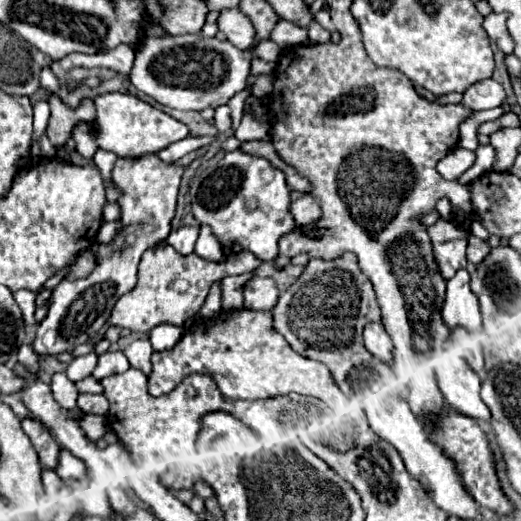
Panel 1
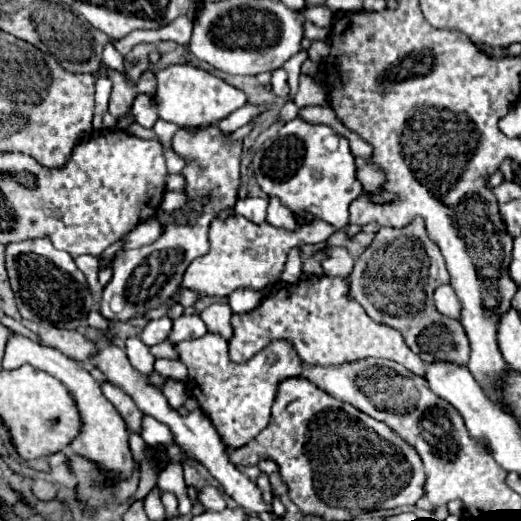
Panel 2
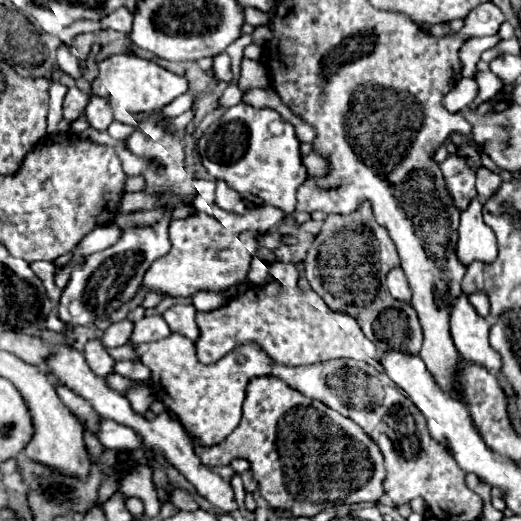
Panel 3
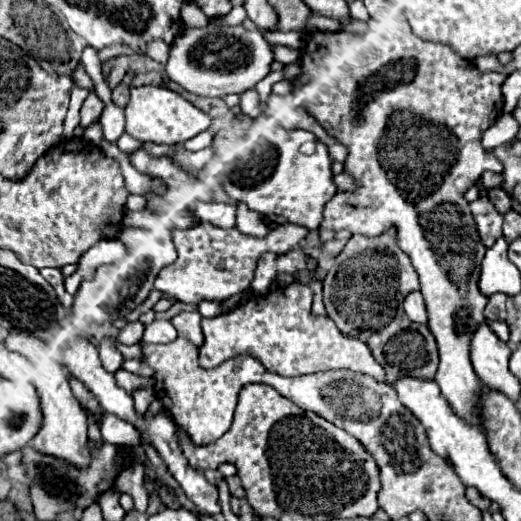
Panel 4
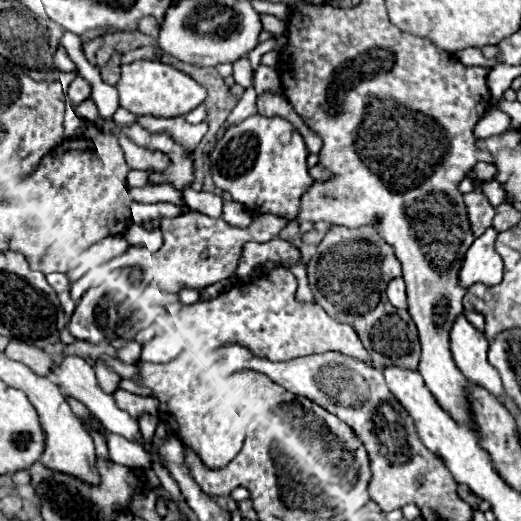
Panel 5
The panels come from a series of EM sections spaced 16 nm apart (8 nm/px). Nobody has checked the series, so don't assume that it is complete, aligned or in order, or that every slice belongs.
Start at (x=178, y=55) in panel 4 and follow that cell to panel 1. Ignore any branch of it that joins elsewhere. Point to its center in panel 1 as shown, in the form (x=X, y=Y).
(x=193, y=75)

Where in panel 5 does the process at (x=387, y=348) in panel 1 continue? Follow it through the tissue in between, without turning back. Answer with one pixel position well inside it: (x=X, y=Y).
(x=396, y=290)

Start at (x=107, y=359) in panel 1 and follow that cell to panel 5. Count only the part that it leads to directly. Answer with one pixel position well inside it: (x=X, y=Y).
(x=161, y=349)

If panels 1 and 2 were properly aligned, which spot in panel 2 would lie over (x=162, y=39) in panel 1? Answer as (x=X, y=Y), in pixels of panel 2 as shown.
(x=218, y=2)

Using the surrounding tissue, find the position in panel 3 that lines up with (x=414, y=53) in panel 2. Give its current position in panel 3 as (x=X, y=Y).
(x=357, y=35)

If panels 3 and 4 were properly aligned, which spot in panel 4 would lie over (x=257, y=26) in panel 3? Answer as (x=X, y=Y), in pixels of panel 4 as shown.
(x=288, y=63)

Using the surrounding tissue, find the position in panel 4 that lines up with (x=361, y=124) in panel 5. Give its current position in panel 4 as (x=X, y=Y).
(x=382, y=133)

